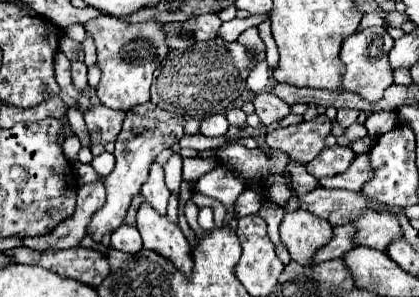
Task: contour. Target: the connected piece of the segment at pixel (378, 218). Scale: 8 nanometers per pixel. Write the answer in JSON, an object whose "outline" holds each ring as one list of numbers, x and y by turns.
{"outline":[[367,211,359,221,355,221,355,227,359,229,355,235,357,245,367,245,377,251,387,251,387,247,403,237,401,225,395,219,395,215,387,213,373,213]]}

